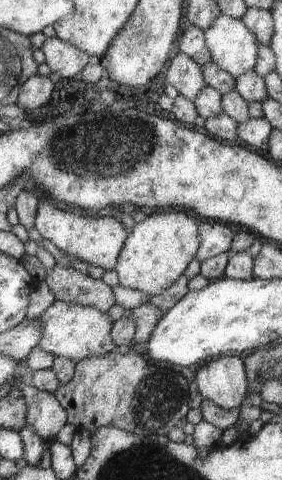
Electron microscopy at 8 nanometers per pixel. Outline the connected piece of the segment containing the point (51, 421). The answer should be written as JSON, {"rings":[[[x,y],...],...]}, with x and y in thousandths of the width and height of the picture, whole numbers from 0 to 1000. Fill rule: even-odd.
{"rings":[[[96,790],[67,802],[67,810],[92,835],[96,888],[110,888],[149,917],[174,919],[241,881],[234,852],[191,819],[131,810]]]}

